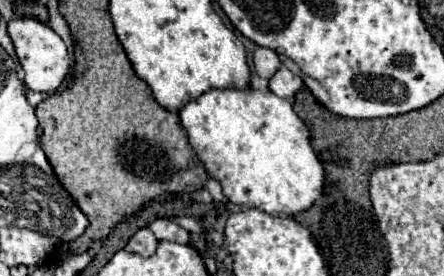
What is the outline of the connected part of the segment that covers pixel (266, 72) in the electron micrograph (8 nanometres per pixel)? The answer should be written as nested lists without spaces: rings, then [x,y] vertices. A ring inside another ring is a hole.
[[[257,48],[253,54],[253,64],[255,64],[257,74],[265,80],[269,80],[281,68],[279,56],[269,48]]]

